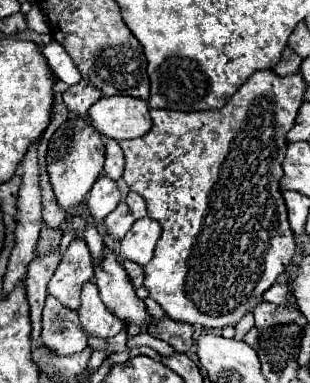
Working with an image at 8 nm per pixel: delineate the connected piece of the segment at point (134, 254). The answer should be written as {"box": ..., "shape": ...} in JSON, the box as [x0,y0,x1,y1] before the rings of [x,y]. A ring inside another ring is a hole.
{"box":[119,217,161,265],"shape":[[[149,217],[137,219],[127,235],[121,239],[119,257],[129,259],[137,265],[147,265],[153,257],[157,239],[161,237],[161,225]]]}

